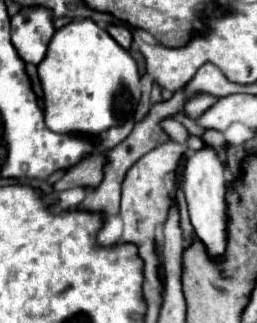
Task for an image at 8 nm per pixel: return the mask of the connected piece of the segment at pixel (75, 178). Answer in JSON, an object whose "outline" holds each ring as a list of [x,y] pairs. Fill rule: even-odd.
{"outline":[[[93,153],[89,155],[87,159],[79,161],[75,167],[71,167],[57,183],[55,183],[55,193],[53,197],[59,193],[59,191],[65,191],[65,189],[73,189],[73,187],[97,187],[101,183],[101,177],[103,177],[103,171],[101,171],[101,165],[105,163],[105,157],[101,153]]]}

